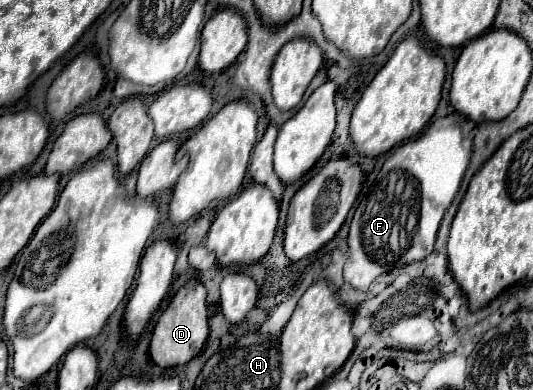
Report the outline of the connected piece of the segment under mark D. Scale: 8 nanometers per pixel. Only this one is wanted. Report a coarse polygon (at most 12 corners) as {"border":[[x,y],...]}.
{"border":[[191,278],[153,328],[151,360],[189,362],[209,334],[205,286]]}

